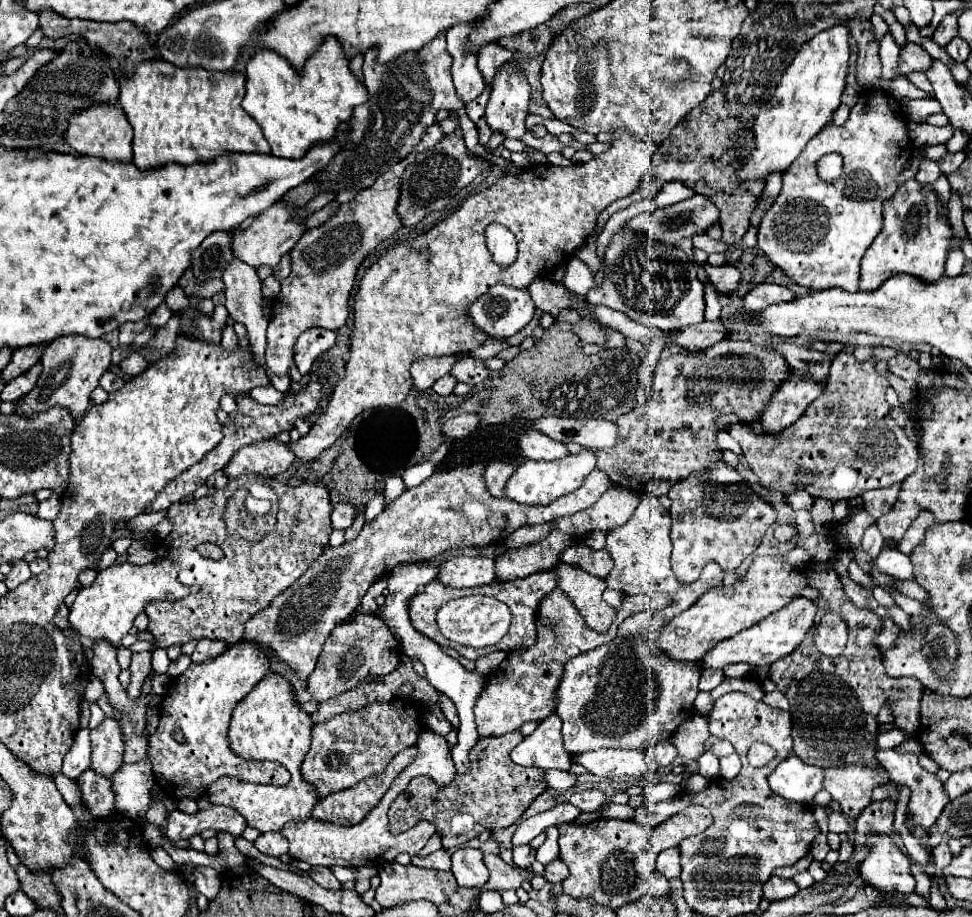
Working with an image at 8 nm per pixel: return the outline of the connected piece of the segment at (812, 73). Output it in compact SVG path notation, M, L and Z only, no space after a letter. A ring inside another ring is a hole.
M834 26L812 40L808 40L786 74L770 102L758 112L754 122L754 150L740 160L738 180L766 180L772 172L784 174L786 168L800 156L802 148L806 148L808 140L814 138L822 128L832 120L834 110L840 106L840 96L844 92L844 80L848 70L848 38L850 32L846 26Z

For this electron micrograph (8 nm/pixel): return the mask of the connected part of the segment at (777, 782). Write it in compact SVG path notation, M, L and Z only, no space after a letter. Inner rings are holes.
M792 754L772 770L768 784L774 794L786 800L812 804L814 794L822 788L822 768L810 766Z

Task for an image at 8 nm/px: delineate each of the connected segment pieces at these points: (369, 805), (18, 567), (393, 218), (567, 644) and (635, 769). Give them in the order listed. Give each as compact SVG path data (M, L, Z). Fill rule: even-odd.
M410 746L402 752L398 752L390 764L380 772L380 774L374 774L358 784L354 784L352 788L346 788L346 790L340 790L340 792L334 792L322 800L318 800L318 804L314 806L314 812L312 812L312 818L316 820L326 820L326 822L332 822L332 824L342 824L342 826L350 826L350 824L358 824L378 802L380 798L386 794L386 790L390 788L392 780L398 776L398 772L402 772L412 760L416 758L416 748Z
M20 560L20 562L12 564L12 570L10 570L10 574L6 576L4 584L8 586L8 590L14 590L18 584L26 582L30 576L32 576L32 572L30 572L30 568L28 568L28 562L26 562L26 560Z
M406 158L386 170L374 186L358 192L356 198L342 204L322 226L306 230L292 248L292 272L282 280L282 288L272 300L272 318L268 324L266 364L272 372L288 374L288 368L294 364L292 346L304 330L312 326L340 330L346 324L348 298L358 266L370 250L388 240L402 226L402 220L396 214L396 204L400 194L400 176L408 162L410 160Z
M554 588L546 598L542 598L542 604L538 604L538 616L536 616L536 634L538 644L522 650L522 652L510 652L506 660L498 666L498 670L490 672L486 676L486 684L476 700L474 716L480 736L504 736L508 732L518 730L524 722L542 722L550 714L554 714L554 692L560 682L564 664L588 650L594 650L602 644L608 644L616 636L618 624L642 610L650 608L650 596L624 596L624 602L616 610L616 620L612 622L610 630L606 634L598 634L590 630L584 624L584 618L576 610L576 606L568 600L568 596L562 594L562 590ZM542 620L558 620L556 630L542 628Z
M594 750L572 756L574 764L580 764L588 774L604 778L624 778L624 776L642 776L650 772L650 752L646 750Z

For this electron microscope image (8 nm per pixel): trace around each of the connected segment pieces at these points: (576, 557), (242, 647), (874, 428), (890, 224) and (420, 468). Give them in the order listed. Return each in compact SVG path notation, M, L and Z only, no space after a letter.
M572 544L560 556L566 564L578 564L582 570L596 578L606 578L612 570L612 556L608 550L590 550L584 544Z
M238 642L214 660L190 664L182 676L168 684L164 700L158 708L160 724L156 734L150 736L148 754L154 778L170 800L196 800L206 794L214 780L226 774L256 784L288 784L290 774L284 766L276 762L244 760L230 752L226 742L232 710L266 674L268 658L264 648L250 642Z
M844 348L832 360L830 382L824 394L806 408L796 424L782 430L780 434L758 434L748 424L734 424L730 428L730 436L744 450L746 462L758 476L758 484L762 488L778 492L802 488L812 498L826 498L832 502L860 496L872 488L886 488L910 476L916 470L918 460L918 446L890 416L890 404L884 398L888 386L890 382L874 370L874 360L858 362L852 356L852 348Z
M908 180L906 184L902 184L892 198L888 198L884 202L884 222L882 222L882 230L880 234L874 238L874 242L870 244L870 248L866 250L866 254L860 260L860 292L870 292L874 288L878 288L882 282L886 282L890 276L904 272L910 274L922 282L936 282L944 276L944 262L948 256L948 246L950 246L950 224L946 218L940 218L940 204L936 200L936 192L930 186L922 186L916 180Z
M422 462L422 464L416 464L416 466L408 468L402 474L402 480L404 480L406 488L414 488L414 486L422 484L430 474L434 474L434 470L436 470L436 464L434 462Z

